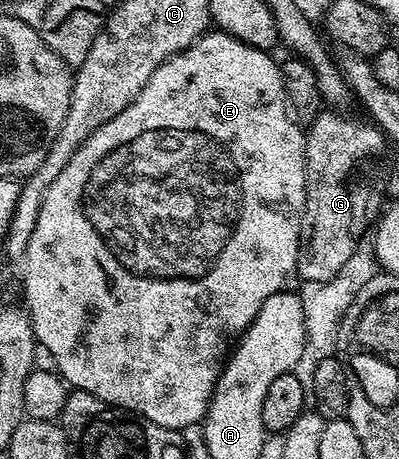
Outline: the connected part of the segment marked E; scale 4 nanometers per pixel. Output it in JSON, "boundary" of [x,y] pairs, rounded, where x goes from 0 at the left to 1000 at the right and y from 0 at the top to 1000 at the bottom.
{"boundary":[[[544,63],[519,68],[471,109],[451,113],[449,120],[426,122],[414,137],[396,144],[391,155],[381,159],[381,168],[371,168],[356,200],[311,240],[291,246],[291,255],[281,255],[281,264],[251,272],[241,281],[241,290],[231,290],[213,303],[201,316],[201,325],[190,325],[180,351],[170,351],[170,359],[160,359],[160,368],[150,368],[150,381],[130,394],[123,412],[110,420],[110,434],[100,447],[100,468],[90,473],[90,490],[80,499],[80,521],[70,525],[70,542],[60,558],[60,575],[65,573],[65,593],[55,599],[55,643],[65,649],[60,675],[75,691],[93,752],[110,754],[130,769],[145,815],[165,828],[178,845],[231,856],[251,874],[278,878],[283,887],[301,887],[311,895],[328,895],[363,919],[419,930],[421,937],[439,943],[454,941],[471,926],[506,922],[514,915],[516,893],[546,828],[546,810],[556,806],[581,749],[609,721],[622,717],[622,708],[632,708],[642,682],[652,682],[652,664],[662,664],[662,656],[672,656],[672,647],[704,634],[729,632],[747,608],[752,499],[757,497],[757,464],[767,447],[767,298],[759,279],[727,240],[724,222],[712,203],[707,148],[692,129],[687,137],[687,124],[684,118],[607,94],[591,81],[564,76],[559,68]]]}

